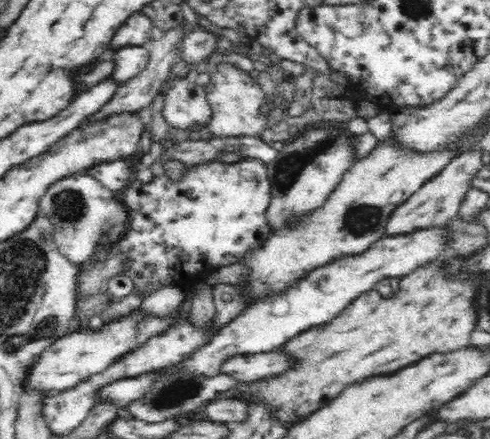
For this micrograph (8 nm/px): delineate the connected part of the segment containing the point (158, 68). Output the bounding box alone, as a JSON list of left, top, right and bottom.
[81,29,184,125]

